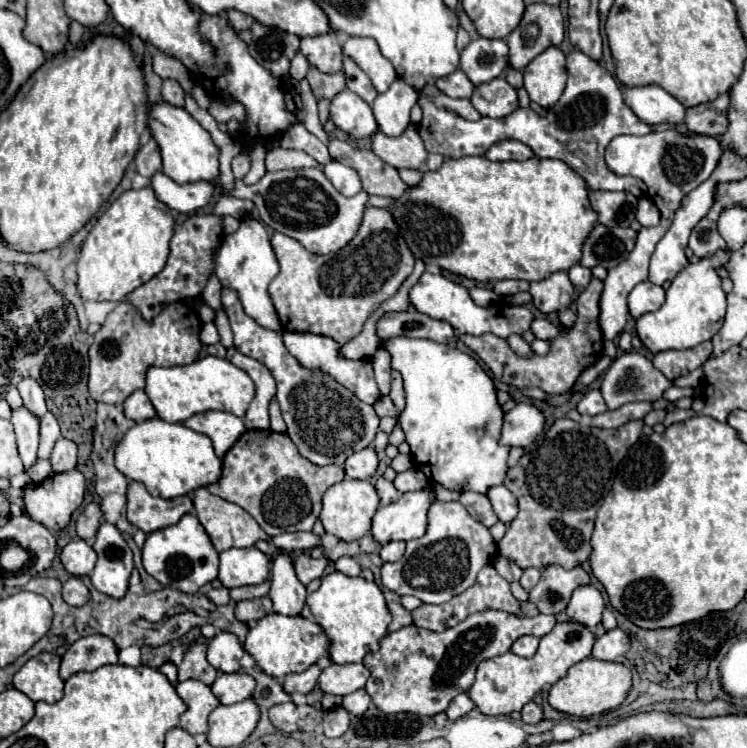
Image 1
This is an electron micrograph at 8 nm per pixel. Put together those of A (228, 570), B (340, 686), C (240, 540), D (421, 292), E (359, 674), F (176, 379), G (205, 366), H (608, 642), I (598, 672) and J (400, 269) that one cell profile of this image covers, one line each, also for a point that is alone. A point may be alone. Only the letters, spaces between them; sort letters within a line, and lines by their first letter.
A
B E
C
D
F G
H
I
J

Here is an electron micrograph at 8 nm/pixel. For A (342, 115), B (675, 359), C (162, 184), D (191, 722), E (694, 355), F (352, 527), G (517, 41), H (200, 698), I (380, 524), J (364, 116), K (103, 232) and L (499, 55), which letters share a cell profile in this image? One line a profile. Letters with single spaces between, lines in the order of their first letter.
A J
B E
C
D H
F
G
I
K
L

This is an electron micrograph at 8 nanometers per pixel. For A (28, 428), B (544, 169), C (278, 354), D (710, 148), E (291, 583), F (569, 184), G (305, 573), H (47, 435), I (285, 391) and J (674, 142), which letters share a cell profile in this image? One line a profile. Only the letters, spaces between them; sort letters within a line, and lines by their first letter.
A
B F
C I
D J
E
G
H

